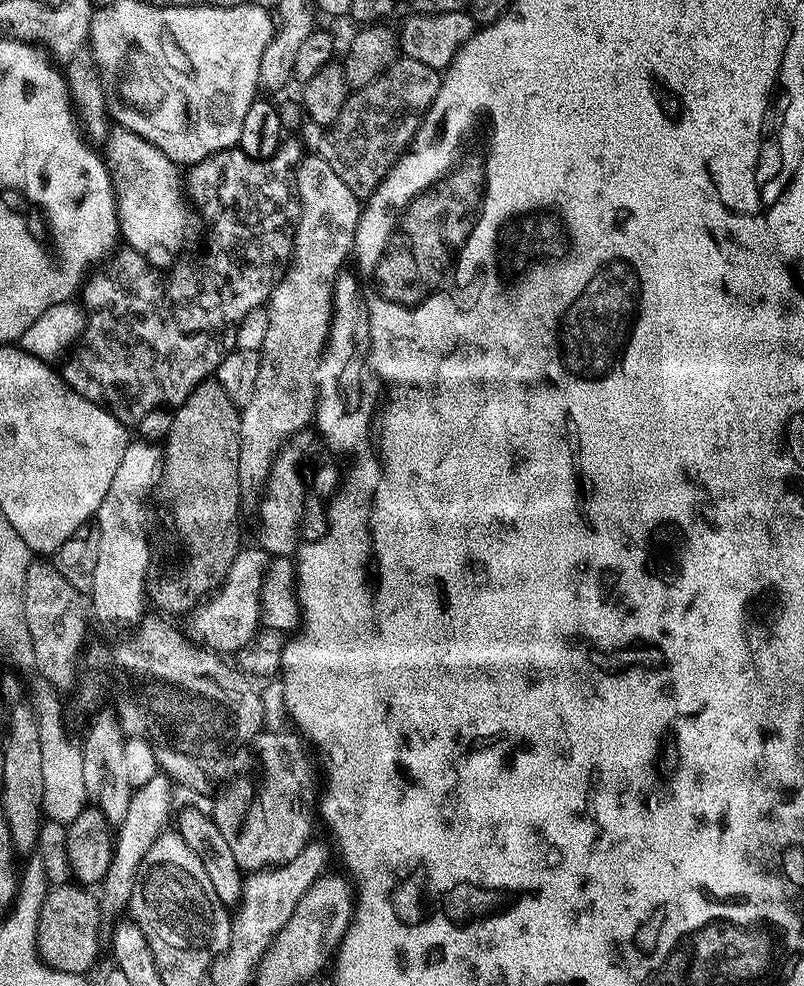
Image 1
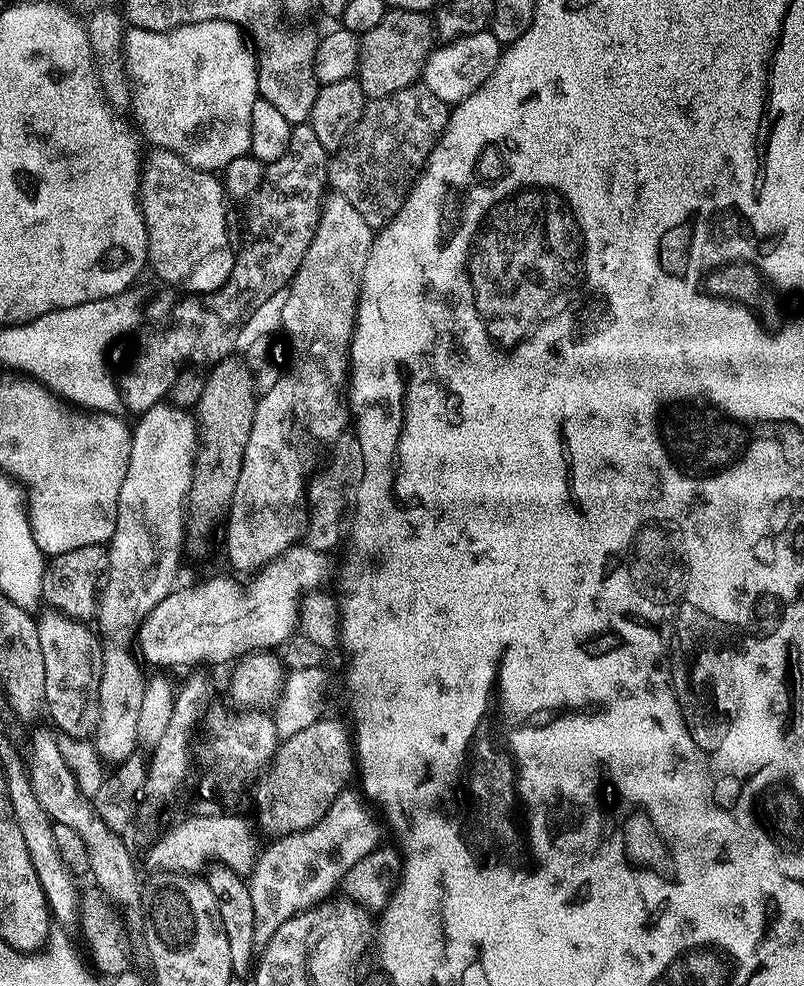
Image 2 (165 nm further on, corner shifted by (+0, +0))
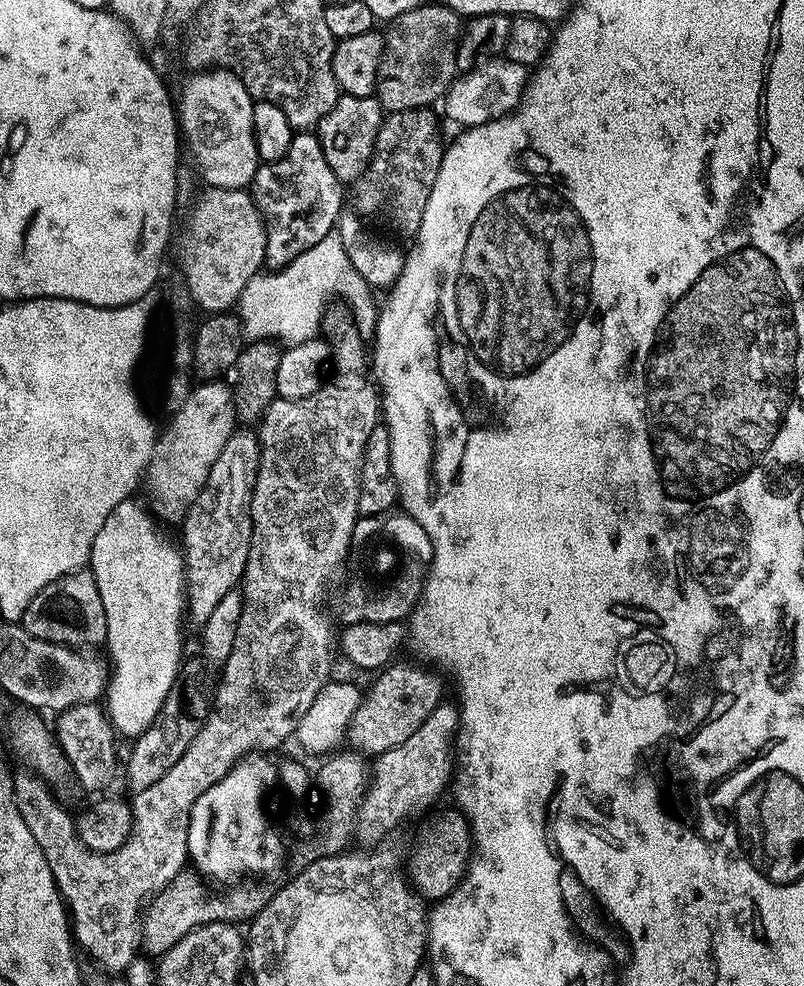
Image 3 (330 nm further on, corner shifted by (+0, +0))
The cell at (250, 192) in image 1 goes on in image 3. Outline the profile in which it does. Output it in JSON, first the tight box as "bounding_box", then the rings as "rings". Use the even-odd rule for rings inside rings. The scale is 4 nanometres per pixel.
{"bounding_box":[250,130,346,270],"rings":[[[304,130],[293,135],[288,155],[281,160],[261,163],[256,169],[250,185],[252,201],[258,206],[260,217],[264,219],[266,230],[266,254],[264,259],[269,269],[275,270],[286,266],[302,254],[302,250],[310,250],[314,242],[322,242],[326,234],[330,234],[340,219],[342,209],[346,204],[345,185],[330,170],[326,162],[326,154],[322,154],[319,135]]]}

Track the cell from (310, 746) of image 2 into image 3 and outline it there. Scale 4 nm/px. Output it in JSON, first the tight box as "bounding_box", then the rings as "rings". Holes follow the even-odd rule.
{"bounding_box":[346,662,444,758],"rings":[[[393,662],[371,681],[371,687],[361,699],[348,727],[346,744],[349,749],[375,758],[381,752],[406,742],[406,738],[410,738],[410,734],[414,734],[414,730],[418,730],[418,726],[422,726],[422,722],[426,722],[426,718],[430,718],[432,711],[441,704],[443,696],[440,695],[444,692],[441,673],[431,667],[411,663]]]}

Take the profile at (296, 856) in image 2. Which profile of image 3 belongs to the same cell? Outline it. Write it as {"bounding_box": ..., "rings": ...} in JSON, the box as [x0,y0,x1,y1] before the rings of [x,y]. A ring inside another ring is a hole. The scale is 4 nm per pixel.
{"bounding_box":[354,702,459,845],"rings":[[[441,702],[406,742],[375,757],[370,768],[368,791],[356,812],[354,836],[364,843],[361,845],[379,845],[387,837],[384,835],[394,831],[427,796],[436,796],[449,787],[454,772],[454,737],[459,731],[459,707],[455,703]]]}

